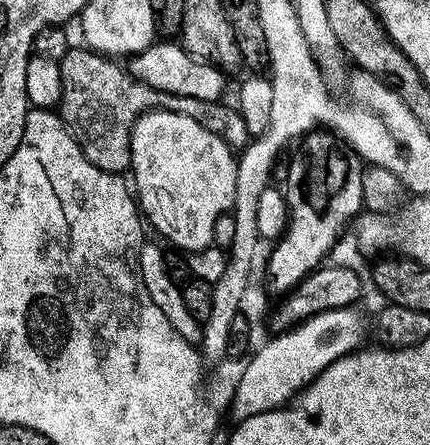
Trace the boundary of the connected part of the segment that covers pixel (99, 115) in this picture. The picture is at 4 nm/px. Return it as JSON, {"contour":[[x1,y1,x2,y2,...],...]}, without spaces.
{"contour":[[86,46,79,47,71,47,67,55,60,61,62,69,60,115,62,123,69,128,74,141,82,147,84,158,88,158,88,162,92,162,92,166,96,166,105,172,125,173,130,168,130,135,134,129,134,123,148,110,174,112,184,114,186,117,196,118,213,133,221,135,222,139,236,150,244,148,249,143,250,135,246,123,235,107,224,106,225,103,221,101,210,103,204,102,203,99,184,98,183,95,168,94,164,90,152,90,152,86,135,79,123,65,121,68,118,65,121,63,117,59,107,58,100,52,95,52]]}

